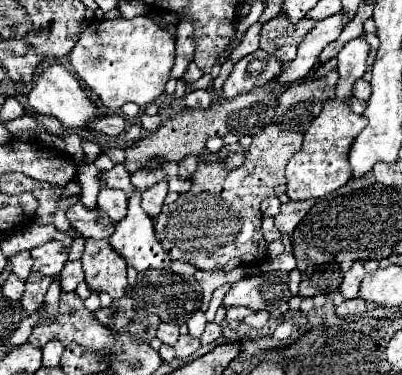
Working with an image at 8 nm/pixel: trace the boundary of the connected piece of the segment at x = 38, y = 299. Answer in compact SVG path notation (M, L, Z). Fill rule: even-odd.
M30 273L30 277L26 279L26 291L24 291L24 297L22 297L22 307L28 311L28 313L34 313L36 309L40 309L42 301L44 301L44 295L50 287L54 279L52 277L44 277L40 273Z

